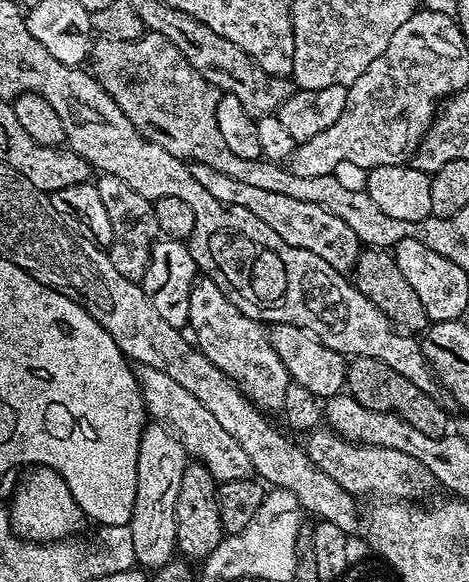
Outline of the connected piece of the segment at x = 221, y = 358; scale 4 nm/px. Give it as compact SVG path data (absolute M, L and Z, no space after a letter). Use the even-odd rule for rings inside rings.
M200 276L189 295L187 324L190 332L195 332L194 344L205 355L205 359L209 359L209 363L213 363L213 367L217 367L229 380L234 382L238 386L239 392L243 393L256 408L260 411L282 410L285 391L293 382L287 373L287 368L281 363L277 351L273 351L268 330L260 322L249 319L249 315L241 315L239 308L233 303L229 303L229 299L223 294L221 287L217 287L217 283L213 283L208 277Z

